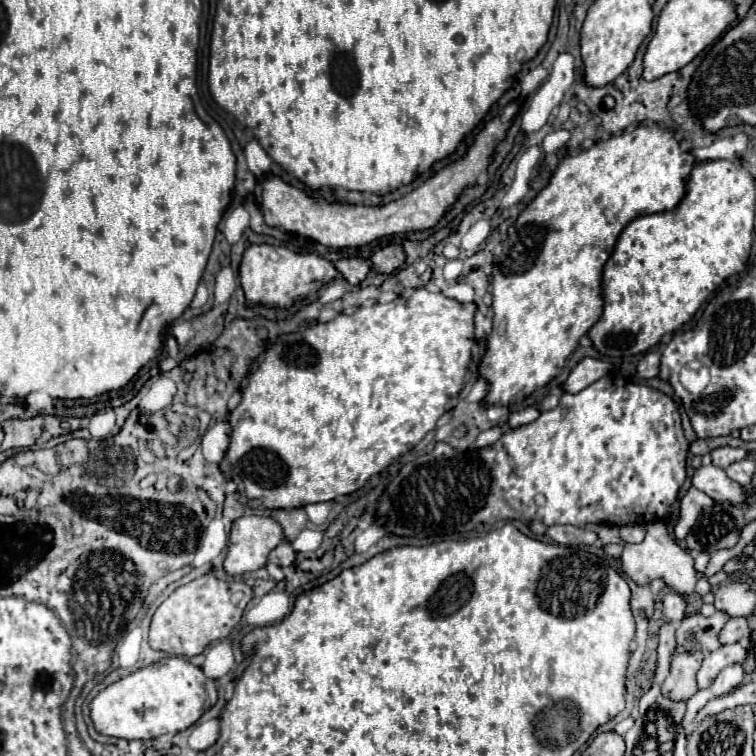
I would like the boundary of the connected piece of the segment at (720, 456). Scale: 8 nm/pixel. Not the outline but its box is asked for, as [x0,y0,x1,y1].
[711,447,749,469]

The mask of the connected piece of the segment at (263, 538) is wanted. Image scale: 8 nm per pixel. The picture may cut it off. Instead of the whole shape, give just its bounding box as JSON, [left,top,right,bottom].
[223,517,283,575]

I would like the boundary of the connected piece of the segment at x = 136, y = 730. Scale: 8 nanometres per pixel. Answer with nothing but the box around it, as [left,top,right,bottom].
[89,657,217,741]

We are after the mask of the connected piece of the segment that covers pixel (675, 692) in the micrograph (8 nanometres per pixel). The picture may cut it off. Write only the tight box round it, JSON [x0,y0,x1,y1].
[663,651,703,701]

